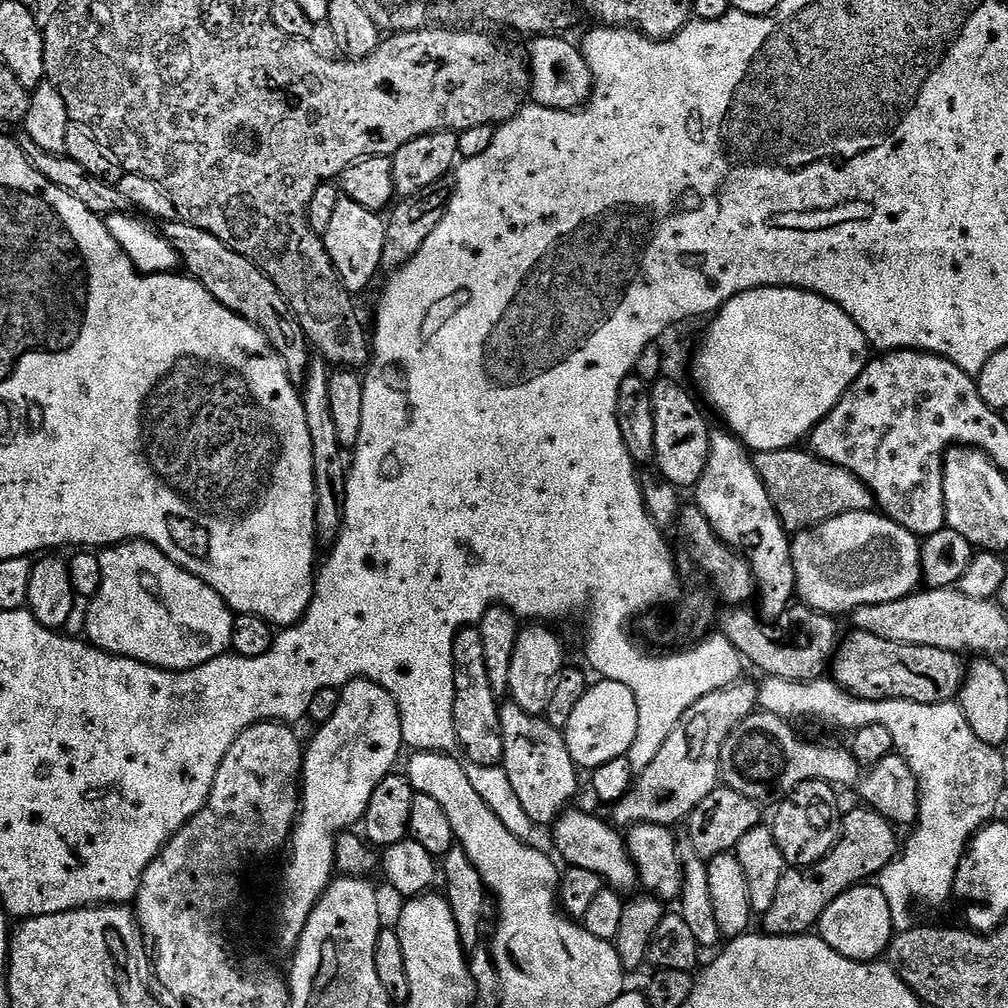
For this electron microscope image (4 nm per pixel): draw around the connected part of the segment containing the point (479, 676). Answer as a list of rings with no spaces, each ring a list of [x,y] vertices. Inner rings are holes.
[[[469,626],[456,633],[452,661],[456,663],[456,701],[452,707],[452,724],[456,729],[459,747],[473,747],[474,755],[488,760],[501,751],[502,725],[500,726],[500,712],[496,709],[497,693],[488,684],[479,627]],[[476,740],[480,741],[476,744]]]

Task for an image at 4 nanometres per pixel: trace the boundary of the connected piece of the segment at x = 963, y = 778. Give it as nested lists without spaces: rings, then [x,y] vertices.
[[[886,699],[879,701],[878,708],[883,713],[878,722],[867,724],[866,727],[855,731],[852,752],[855,758],[864,764],[863,766],[871,766],[895,750],[911,768],[916,778],[918,795],[917,821],[912,830],[914,832],[909,836],[905,846],[903,843],[897,857],[878,873],[878,886],[894,906],[901,905],[906,908],[918,902],[938,908],[953,897],[957,868],[967,851],[967,844],[997,815],[995,803],[999,800],[1004,786],[1006,766],[999,754],[1001,751],[974,736],[967,721],[956,722],[951,718],[951,707],[948,704]]]

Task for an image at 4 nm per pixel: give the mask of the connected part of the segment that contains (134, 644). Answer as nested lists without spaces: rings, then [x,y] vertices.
[[[133,540],[122,544],[113,544],[105,547],[99,553],[100,560],[100,585],[88,605],[88,636],[95,647],[104,652],[110,652],[114,656],[128,656],[132,660],[140,660],[143,664],[153,664],[155,668],[167,668],[169,672],[185,672],[187,668],[197,668],[214,658],[225,655],[229,651],[232,642],[234,627],[234,613],[228,603],[222,599],[215,590],[205,586],[197,576],[191,576],[185,568],[180,568],[170,557],[165,556],[153,546],[142,540]]]

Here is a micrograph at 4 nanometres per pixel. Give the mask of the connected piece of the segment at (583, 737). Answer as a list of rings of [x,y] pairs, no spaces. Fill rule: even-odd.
[[[601,679],[596,683],[589,687],[582,702],[574,706],[574,714],[570,714],[570,722],[562,730],[573,762],[585,770],[627,757],[633,751],[638,734],[636,695],[613,680]]]

